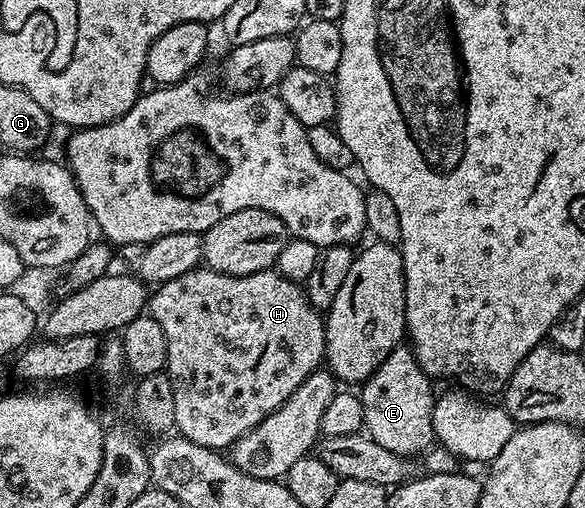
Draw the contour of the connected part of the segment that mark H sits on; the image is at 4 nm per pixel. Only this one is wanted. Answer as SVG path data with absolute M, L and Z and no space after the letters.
M207 267L191 269L186 271L186 275L178 275L178 279L170 279L166 283L155 286L151 290L146 313L162 326L162 331L166 331L166 347L168 348L166 372L174 387L175 428L178 430L179 436L190 439L207 449L227 450L239 437L246 435L254 427L258 427L262 423L262 419L266 419L271 413L276 412L278 407L282 407L282 403L286 403L290 399L290 395L294 395L294 391L298 391L298 387L302 387L304 380L321 368L322 362L325 360L325 318L322 316L321 310L314 308L309 303L303 288L297 282L286 279L280 272L272 269L263 269L261 273L251 273L245 277L222 275Z

